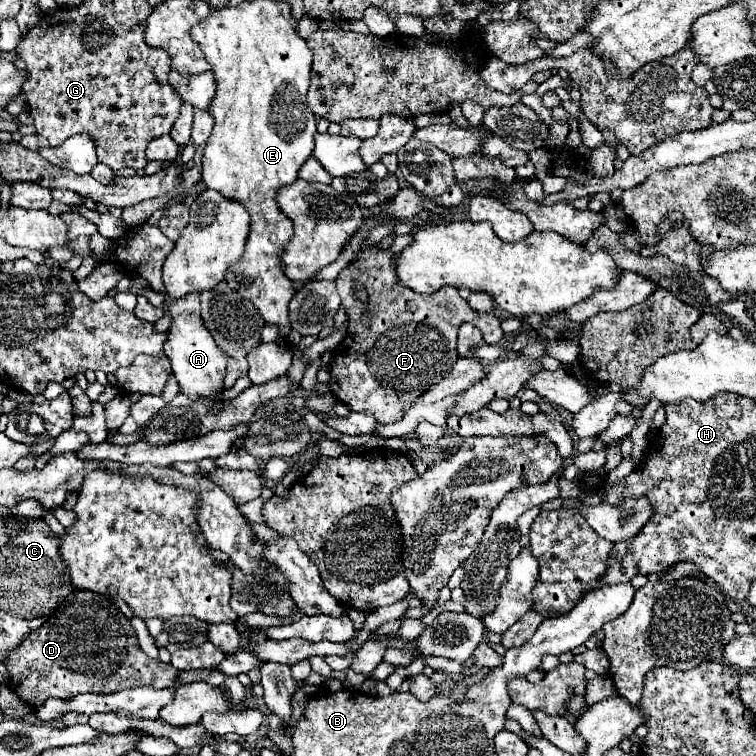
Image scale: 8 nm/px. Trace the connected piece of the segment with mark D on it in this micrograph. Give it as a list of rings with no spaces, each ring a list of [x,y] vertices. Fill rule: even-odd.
[[[73,591],[39,627],[37,631],[31,631],[23,643],[11,655],[7,655],[7,661],[3,661],[9,673],[9,687],[23,699],[25,703],[31,703],[33,709],[41,707],[45,699],[59,697],[69,699],[77,693],[115,693],[131,687],[159,687],[167,689],[175,683],[179,683],[179,671],[171,663],[163,663],[159,659],[147,657],[139,643],[137,635],[131,627],[123,627],[121,631],[121,611],[115,607],[113,601],[107,597],[95,595],[93,591]]]

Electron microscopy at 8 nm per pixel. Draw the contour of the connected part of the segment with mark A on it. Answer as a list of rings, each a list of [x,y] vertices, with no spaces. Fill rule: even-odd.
[[[199,293],[185,295],[183,299],[167,299],[165,295],[165,307],[173,319],[167,331],[165,355],[171,361],[173,375],[179,381],[181,391],[191,399],[197,399],[197,397],[213,399],[223,391],[223,377],[225,377],[225,367],[229,357],[215,345],[211,333],[207,331],[199,315]]]

